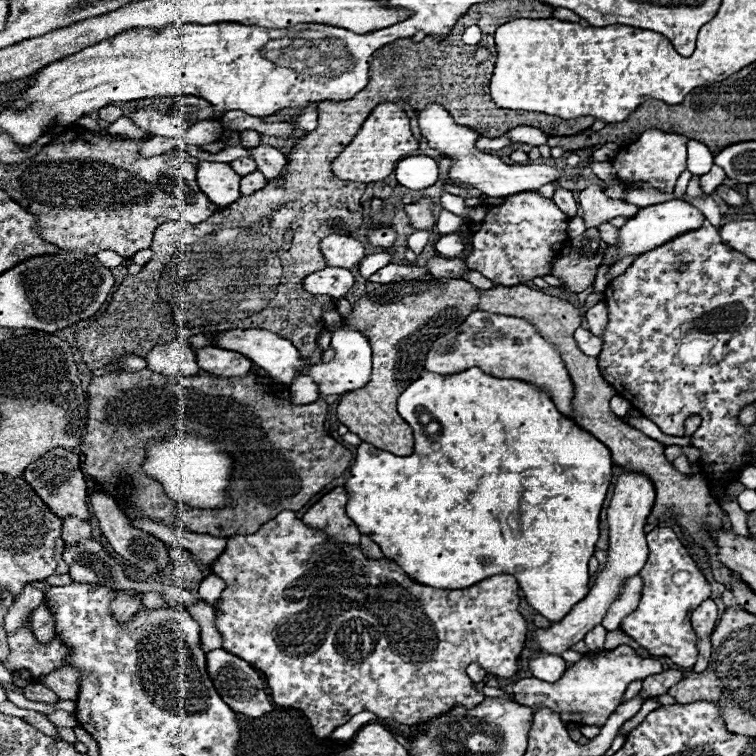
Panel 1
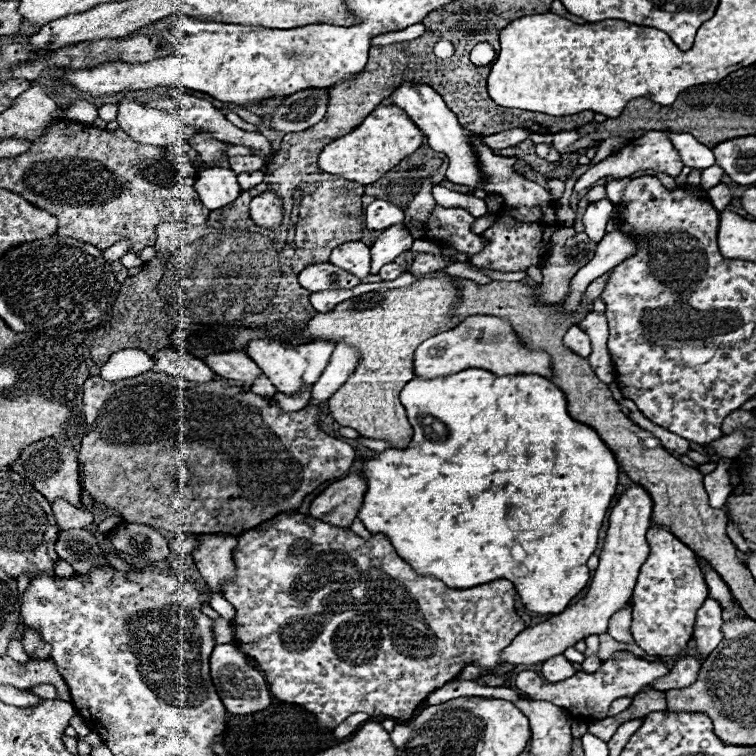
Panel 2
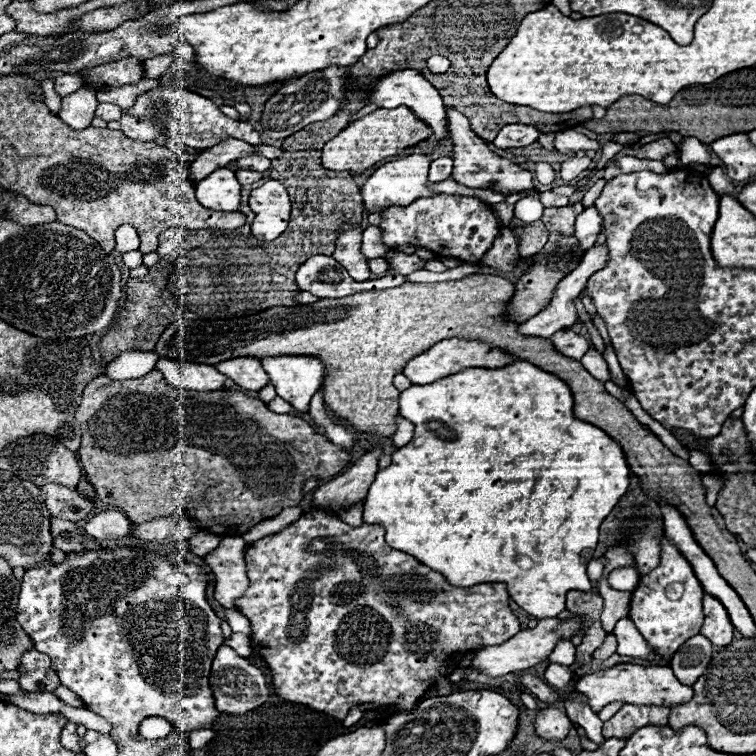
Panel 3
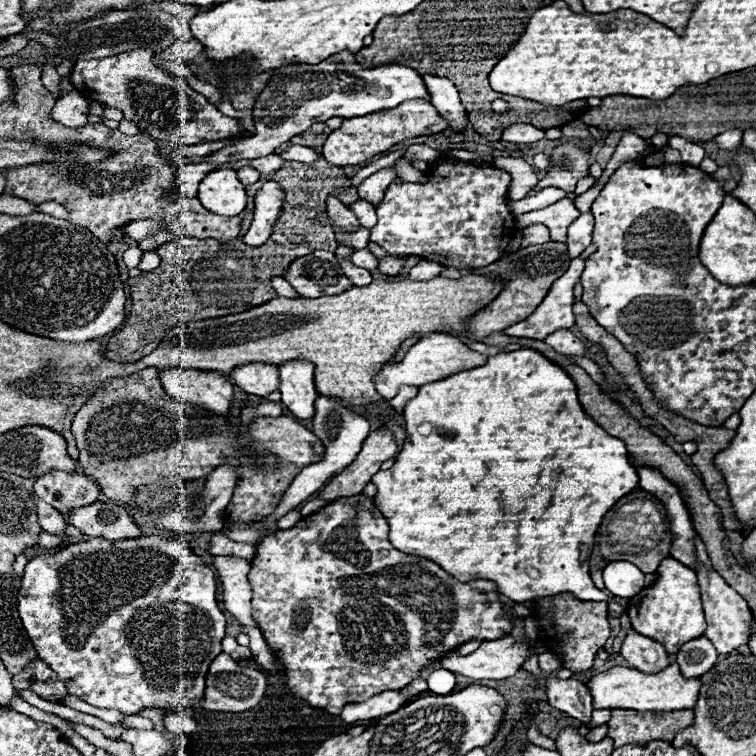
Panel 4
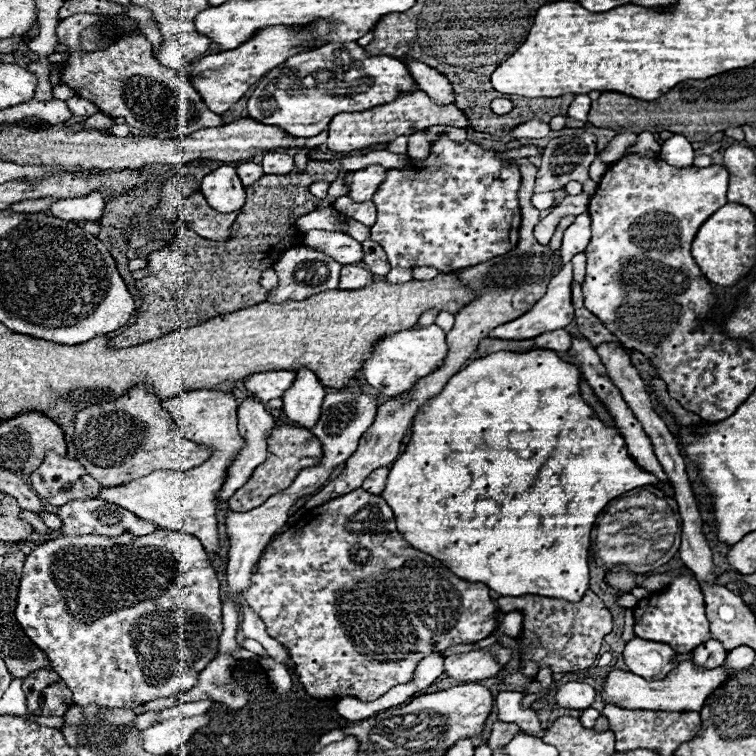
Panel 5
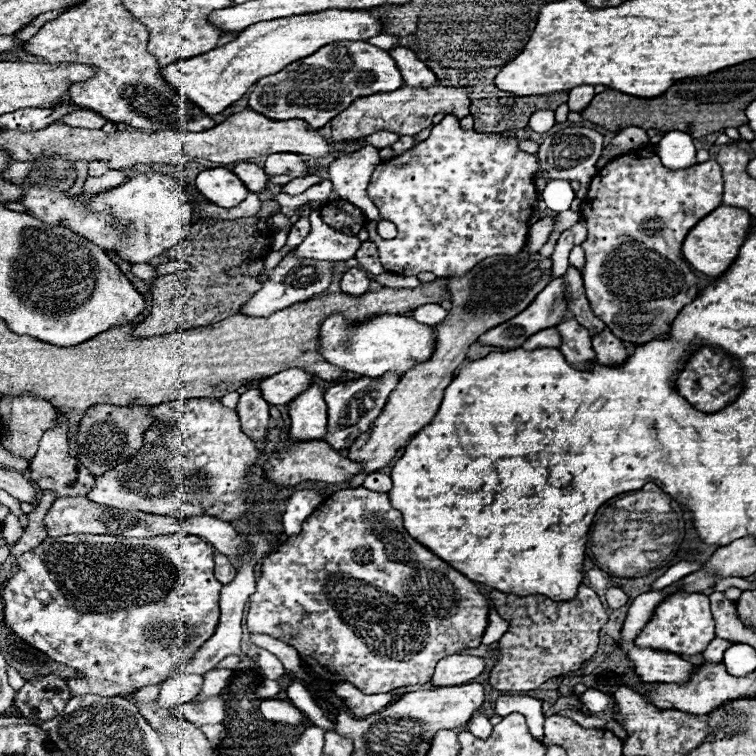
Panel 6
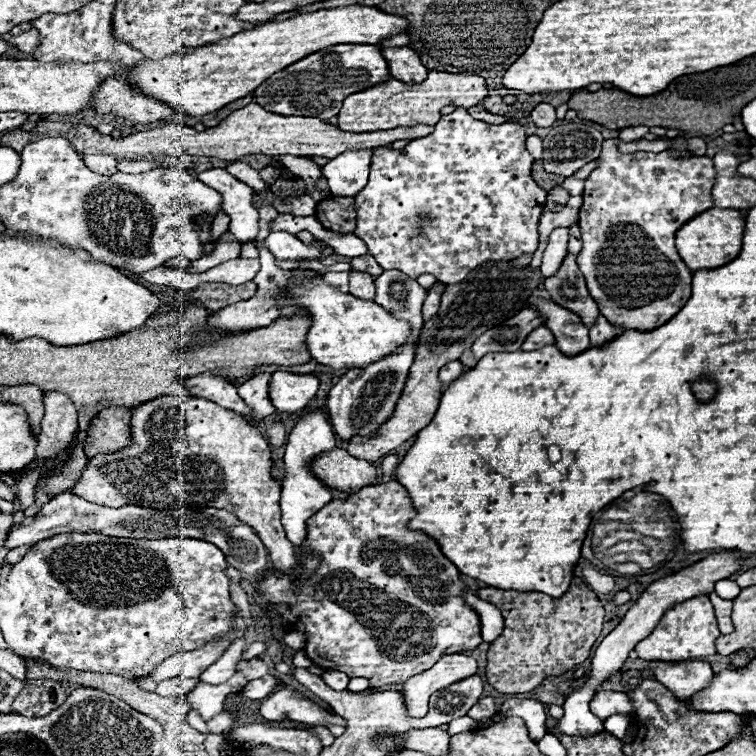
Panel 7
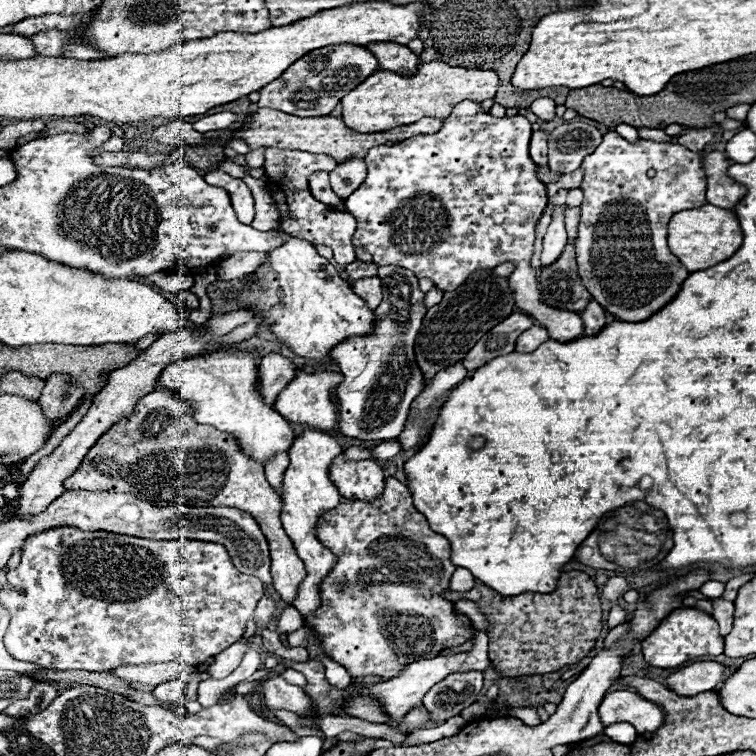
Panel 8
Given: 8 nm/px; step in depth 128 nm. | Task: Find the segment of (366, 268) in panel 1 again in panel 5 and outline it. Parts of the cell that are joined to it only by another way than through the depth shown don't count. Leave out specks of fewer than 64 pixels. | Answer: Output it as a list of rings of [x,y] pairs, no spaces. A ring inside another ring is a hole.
[[[332,206],[328,208],[322,208],[322,210],[314,210],[306,216],[302,216],[298,220],[298,228],[302,232],[308,232],[308,230],[328,230],[328,232],[342,232],[350,238],[354,238],[356,242],[364,242],[370,238],[370,228],[336,212]]]

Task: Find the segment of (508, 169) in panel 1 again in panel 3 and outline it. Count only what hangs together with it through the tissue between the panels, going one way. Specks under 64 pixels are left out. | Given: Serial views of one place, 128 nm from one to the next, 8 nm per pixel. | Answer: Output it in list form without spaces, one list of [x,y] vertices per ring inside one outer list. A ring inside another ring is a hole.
[[[402,70],[402,72],[394,72],[390,76],[384,76],[382,80],[378,80],[372,88],[370,88],[370,104],[378,104],[380,108],[394,108],[394,106],[408,106],[420,120],[424,120],[424,124],[428,124],[434,130],[434,136],[438,140],[448,138],[448,120],[446,120],[446,106],[442,104],[442,96],[438,94],[438,90],[424,80],[422,74],[414,72],[414,70]]]

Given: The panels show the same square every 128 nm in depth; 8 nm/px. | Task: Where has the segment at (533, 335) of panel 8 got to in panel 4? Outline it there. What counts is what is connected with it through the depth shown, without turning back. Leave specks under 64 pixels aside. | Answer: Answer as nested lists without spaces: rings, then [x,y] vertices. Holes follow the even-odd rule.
[[[558,330],[558,332],[550,334],[544,342],[546,342],[548,346],[552,346],[558,354],[584,356],[584,344],[582,344],[580,338],[576,338],[570,330]]]

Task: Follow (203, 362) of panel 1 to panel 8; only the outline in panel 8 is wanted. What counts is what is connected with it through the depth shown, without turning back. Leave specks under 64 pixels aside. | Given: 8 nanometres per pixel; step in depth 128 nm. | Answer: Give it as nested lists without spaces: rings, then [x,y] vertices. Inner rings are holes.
[[[296,372],[294,380],[286,384],[286,388],[278,394],[274,402],[274,410],[280,412],[286,420],[306,424],[316,430],[332,430],[336,426],[338,414],[336,414],[336,404],[332,400],[334,388],[342,382],[342,374],[336,372],[316,372],[316,374],[306,374],[306,372]]]

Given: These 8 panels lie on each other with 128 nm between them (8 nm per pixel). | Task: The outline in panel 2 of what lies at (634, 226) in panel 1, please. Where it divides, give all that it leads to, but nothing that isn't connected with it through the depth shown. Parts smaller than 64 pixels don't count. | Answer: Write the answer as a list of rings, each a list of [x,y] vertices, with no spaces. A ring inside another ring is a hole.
[[[614,230],[610,234],[606,234],[600,242],[598,242],[598,250],[594,254],[594,258],[576,272],[576,276],[572,278],[572,292],[570,296],[564,300],[564,310],[566,312],[574,312],[580,304],[580,296],[586,292],[588,284],[592,280],[596,280],[598,276],[610,272],[612,268],[616,268],[622,260],[626,260],[628,256],[632,256],[636,252],[638,242],[634,240],[634,236],[622,232],[622,230]]]

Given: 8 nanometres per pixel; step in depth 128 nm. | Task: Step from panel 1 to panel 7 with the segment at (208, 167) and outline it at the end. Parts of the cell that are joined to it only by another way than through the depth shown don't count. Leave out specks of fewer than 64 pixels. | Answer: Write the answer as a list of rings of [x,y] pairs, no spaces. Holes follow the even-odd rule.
[[[212,168],[198,174],[198,180],[214,188],[222,196],[222,210],[232,218],[230,232],[238,242],[248,242],[258,236],[258,212],[250,204],[254,190],[230,176],[224,168]]]

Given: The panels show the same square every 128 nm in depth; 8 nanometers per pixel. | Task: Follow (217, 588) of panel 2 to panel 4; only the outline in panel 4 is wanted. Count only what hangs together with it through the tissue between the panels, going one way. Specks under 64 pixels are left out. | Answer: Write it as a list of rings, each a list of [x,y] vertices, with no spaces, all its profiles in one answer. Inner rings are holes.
[[[214,556],[212,560],[220,584],[222,584],[222,602],[226,610],[242,624],[242,626],[258,626],[250,616],[250,562],[236,556]]]

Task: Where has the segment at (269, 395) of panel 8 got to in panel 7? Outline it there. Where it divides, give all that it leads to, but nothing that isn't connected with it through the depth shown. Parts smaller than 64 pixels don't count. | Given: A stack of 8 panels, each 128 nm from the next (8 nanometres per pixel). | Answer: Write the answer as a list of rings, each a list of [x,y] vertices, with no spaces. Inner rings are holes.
[[[262,372],[238,388],[242,400],[252,408],[252,414],[248,418],[248,424],[252,426],[258,426],[266,416],[276,412],[276,408],[270,404],[268,398],[268,382],[270,382],[270,374]]]

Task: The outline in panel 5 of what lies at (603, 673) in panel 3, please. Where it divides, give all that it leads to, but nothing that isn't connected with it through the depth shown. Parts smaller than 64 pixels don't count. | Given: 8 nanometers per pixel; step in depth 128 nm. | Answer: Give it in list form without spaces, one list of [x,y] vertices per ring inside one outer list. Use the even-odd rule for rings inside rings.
[[[690,660],[680,662],[674,672],[668,672],[662,680],[646,680],[642,676],[636,676],[626,670],[612,670],[602,686],[600,698],[606,704],[614,704],[628,710],[670,710],[670,712],[700,712],[704,706],[704,700],[710,696],[712,690],[718,688],[718,684],[726,682],[728,674],[722,668],[714,670],[700,670]]]

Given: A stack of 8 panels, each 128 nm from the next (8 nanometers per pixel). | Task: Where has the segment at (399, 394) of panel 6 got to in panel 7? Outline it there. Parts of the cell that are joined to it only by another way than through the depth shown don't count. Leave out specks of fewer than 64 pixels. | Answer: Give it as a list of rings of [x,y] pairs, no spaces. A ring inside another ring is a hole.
[[[492,260],[478,268],[474,268],[460,284],[446,286],[442,294],[442,304],[438,314],[428,320],[420,332],[416,358],[410,368],[410,376],[406,380],[406,392],[402,392],[402,400],[398,400],[398,408],[394,410],[394,416],[378,428],[374,436],[362,438],[354,436],[348,444],[348,454],[354,458],[362,458],[370,464],[384,458],[384,454],[396,450],[406,440],[416,436],[422,428],[430,424],[434,418],[440,396],[442,396],[442,382],[438,378],[438,372],[448,362],[454,362],[462,356],[462,352],[486,330],[502,324],[504,320],[512,318],[516,312],[520,312],[526,306],[526,300],[530,294],[540,288],[542,284],[542,272],[540,268],[514,268],[510,262]]]

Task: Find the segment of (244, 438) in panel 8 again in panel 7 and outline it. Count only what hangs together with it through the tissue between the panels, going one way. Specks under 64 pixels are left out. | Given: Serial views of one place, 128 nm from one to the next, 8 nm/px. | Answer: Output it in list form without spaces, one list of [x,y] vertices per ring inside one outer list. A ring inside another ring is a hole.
[[[208,372],[206,374],[200,374],[196,378],[188,378],[186,380],[186,386],[188,390],[198,396],[198,398],[206,398],[206,400],[212,400],[216,402],[218,406],[222,408],[228,408],[232,412],[238,412],[242,414],[244,418],[250,416],[250,408],[244,404],[244,400],[238,396],[238,390],[234,384],[230,384],[226,378],[222,376],[210,376]]]

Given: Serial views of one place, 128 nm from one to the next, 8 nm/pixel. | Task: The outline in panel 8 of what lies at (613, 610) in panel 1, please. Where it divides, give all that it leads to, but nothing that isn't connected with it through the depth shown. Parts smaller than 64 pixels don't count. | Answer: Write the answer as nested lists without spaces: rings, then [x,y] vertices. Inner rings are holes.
[[[698,661],[684,666],[668,676],[668,688],[678,696],[696,696],[714,690],[726,680],[726,666],[715,661]]]

